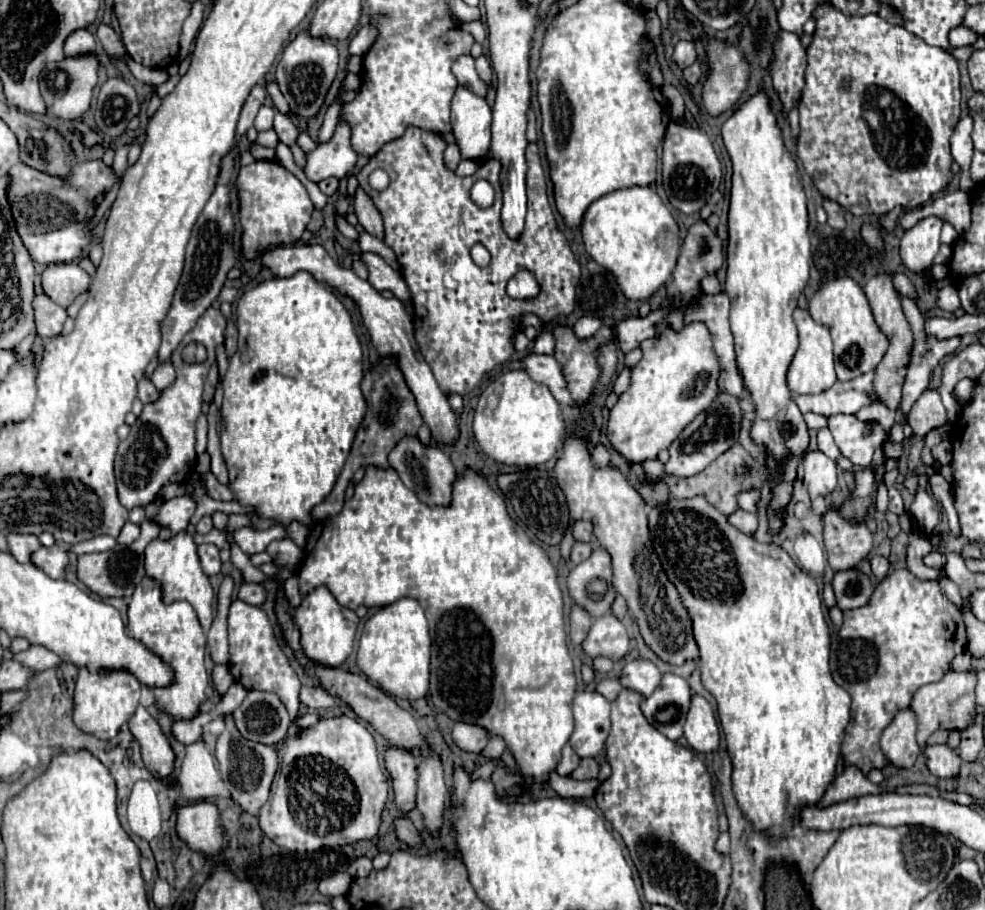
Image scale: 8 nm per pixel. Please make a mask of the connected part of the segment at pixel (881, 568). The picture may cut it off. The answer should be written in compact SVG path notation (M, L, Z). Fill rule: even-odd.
M872 557L872 559L870 559L870 565L872 565L872 573L874 573L878 579L884 579L884 577L888 575L888 569L890 569L888 559L884 559L884 557Z

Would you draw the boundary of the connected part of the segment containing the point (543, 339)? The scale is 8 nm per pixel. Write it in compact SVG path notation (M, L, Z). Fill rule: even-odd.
M540 335L534 341L534 353L552 355L554 353L554 337L552 335Z

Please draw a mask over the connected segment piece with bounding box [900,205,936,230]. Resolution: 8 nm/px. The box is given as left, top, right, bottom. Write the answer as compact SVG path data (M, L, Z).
M926 205L926 207L920 207L920 209L906 211L906 213L902 215L902 219L900 219L900 225L904 227L904 230L911 229L912 225L916 225L922 217L928 217L928 215L932 215L932 213L936 213L936 211L934 211L934 205Z

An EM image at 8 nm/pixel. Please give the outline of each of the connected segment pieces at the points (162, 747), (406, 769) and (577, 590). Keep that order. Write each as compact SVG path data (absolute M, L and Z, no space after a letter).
M138 705L134 715L128 719L128 727L142 745L142 759L146 767L158 773L164 781L170 781L170 773L174 769L174 751L166 735L160 731L156 719L142 705Z
M402 749L386 751L386 769L392 775L392 785L396 793L396 807L406 815L416 807L416 781L418 781L418 759L412 753L402 753Z
M600 547L594 549L592 555L578 563L568 575L570 597L584 609L590 609L590 615L594 617L610 613L610 605L616 597L610 561L610 553Z

